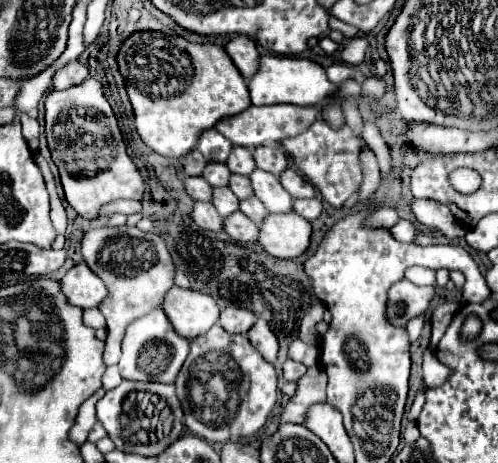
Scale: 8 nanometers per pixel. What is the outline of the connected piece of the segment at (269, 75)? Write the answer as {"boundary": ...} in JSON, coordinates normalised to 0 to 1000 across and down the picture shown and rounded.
{"boundary":[[[524,119],[524,145],[508,171],[500,171],[500,197],[508,227],[600,227],[629,231],[653,218],[665,205],[681,201],[681,188],[657,171],[657,158],[645,140],[620,127],[600,123],[560,123],[560,119]]]}

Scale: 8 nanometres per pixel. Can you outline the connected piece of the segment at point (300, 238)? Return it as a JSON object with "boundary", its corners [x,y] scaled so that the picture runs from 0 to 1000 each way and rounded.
{"boundary":[[[596,460],[540,464],[520,490],[520,525],[556,559],[592,559],[624,529],[629,490]]]}

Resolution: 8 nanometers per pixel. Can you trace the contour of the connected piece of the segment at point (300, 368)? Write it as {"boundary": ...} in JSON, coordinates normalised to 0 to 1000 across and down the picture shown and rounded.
{"boundary":[[[576,775],[568,784],[568,814],[572,814],[572,823],[596,823],[596,819],[604,819],[612,810],[612,801],[616,801],[616,793],[608,784],[588,780],[588,775]]]}

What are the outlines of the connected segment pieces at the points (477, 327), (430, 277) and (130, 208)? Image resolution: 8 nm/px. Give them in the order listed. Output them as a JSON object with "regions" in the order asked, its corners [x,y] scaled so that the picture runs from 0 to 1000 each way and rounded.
{"regions":[[[[942,680],[942,685],[934,689],[934,698],[930,698],[930,724],[934,724],[934,728],[954,728],[962,715],[966,715],[966,693],[962,693],[962,685]]],[[[825,577],[817,581],[813,603],[821,603],[833,616],[873,616],[873,585],[857,577]]],[[[247,430],[247,434],[231,434],[209,443],[199,460],[199,471],[217,469],[229,460],[243,460],[251,464],[263,464],[263,460],[275,460],[283,456],[283,434],[271,434],[271,430]]]]}

